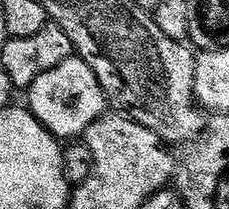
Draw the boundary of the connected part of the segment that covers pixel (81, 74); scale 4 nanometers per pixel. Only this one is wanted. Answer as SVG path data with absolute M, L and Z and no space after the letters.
M79 56L68 58L62 64L58 64L58 68L50 68L50 72L42 72L42 76L38 76L38 80L34 80L34 84L28 87L26 97L28 97L27 109L31 110L33 117L47 128L53 138L57 140L65 140L64 138L79 139L84 131L90 129L105 113L106 95L100 89L97 71L95 69L92 71Z

